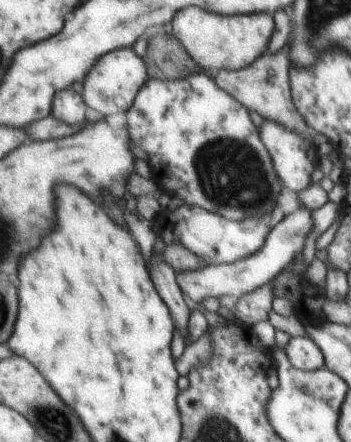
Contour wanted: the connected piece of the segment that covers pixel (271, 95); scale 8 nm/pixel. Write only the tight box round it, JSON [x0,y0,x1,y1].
[215,43,314,139]

